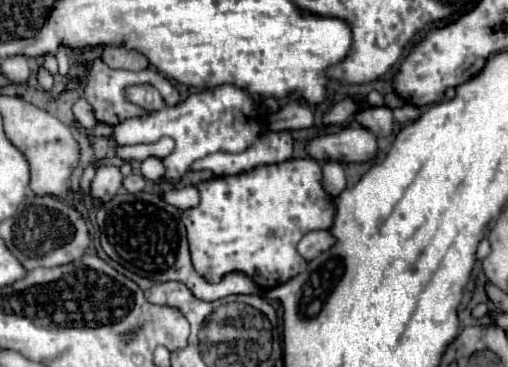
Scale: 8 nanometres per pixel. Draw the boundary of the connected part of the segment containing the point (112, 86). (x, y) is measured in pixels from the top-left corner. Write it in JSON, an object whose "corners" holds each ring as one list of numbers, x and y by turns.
{"corners":[[96,60,92,70,90,70,90,76,88,76,88,82,86,82,86,88,84,88,84,96,86,100,92,104,94,108,94,114,96,114,96,120,98,122,104,122,104,124,110,124,112,122,112,116,116,116,118,120,126,120,126,118,132,118,134,116,134,104,126,100,124,96,124,90,128,86,136,86,136,84,152,84,154,88,158,88,158,92,162,94,164,102,166,104,178,104,180,102,180,94,178,90,170,84,168,78,164,78,156,68,146,68,142,72,126,72,126,70,112,70,108,68,102,60]]}

